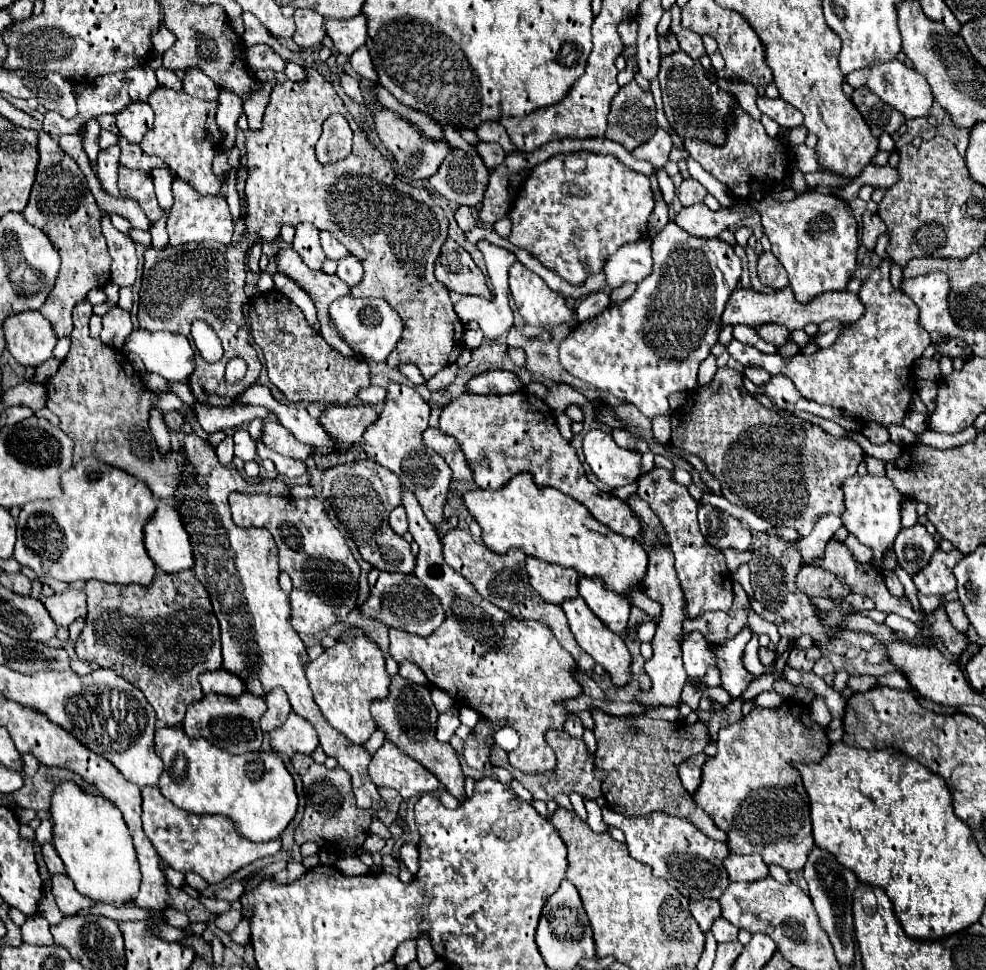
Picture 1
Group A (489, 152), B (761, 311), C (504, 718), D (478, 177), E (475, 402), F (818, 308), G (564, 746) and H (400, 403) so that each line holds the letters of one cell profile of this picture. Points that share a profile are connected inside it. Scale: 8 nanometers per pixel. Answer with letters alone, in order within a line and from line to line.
A
B F
C
D
E
G
H

